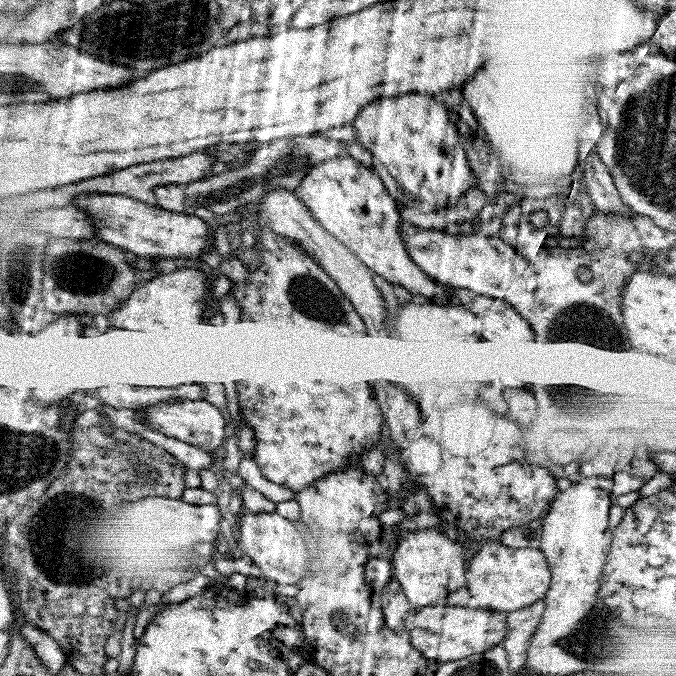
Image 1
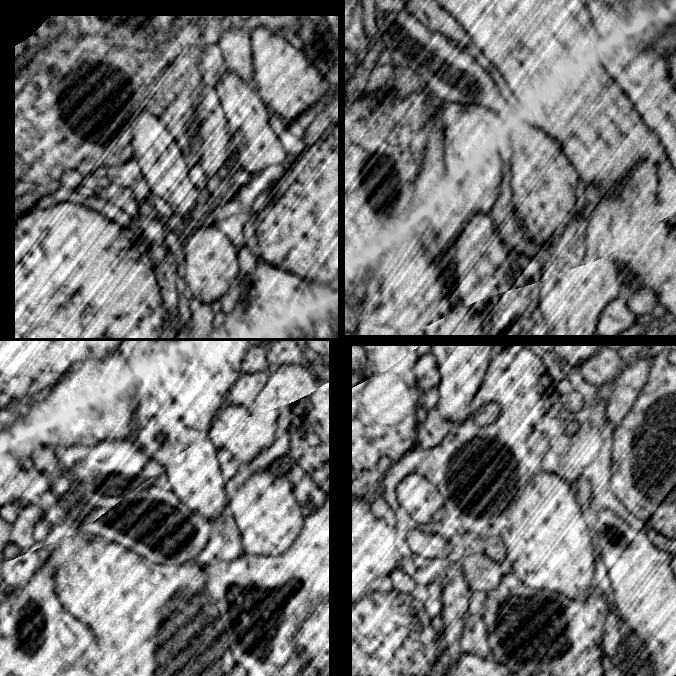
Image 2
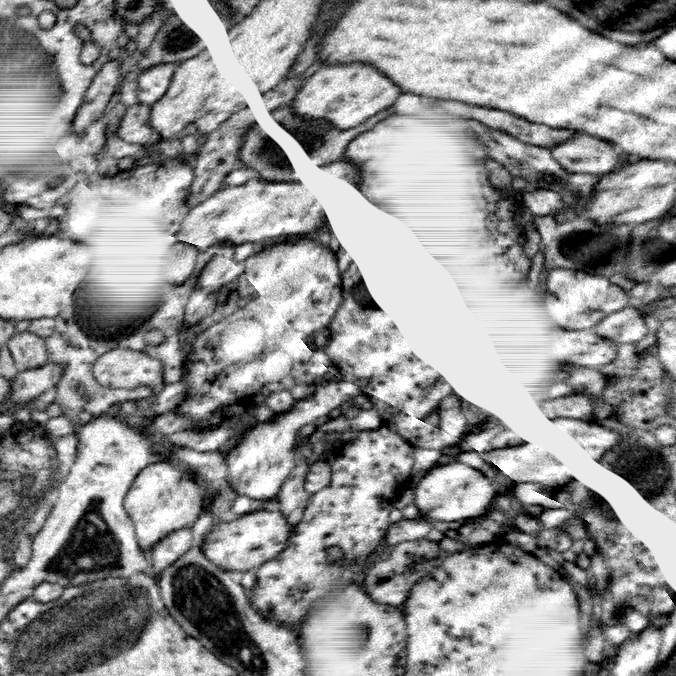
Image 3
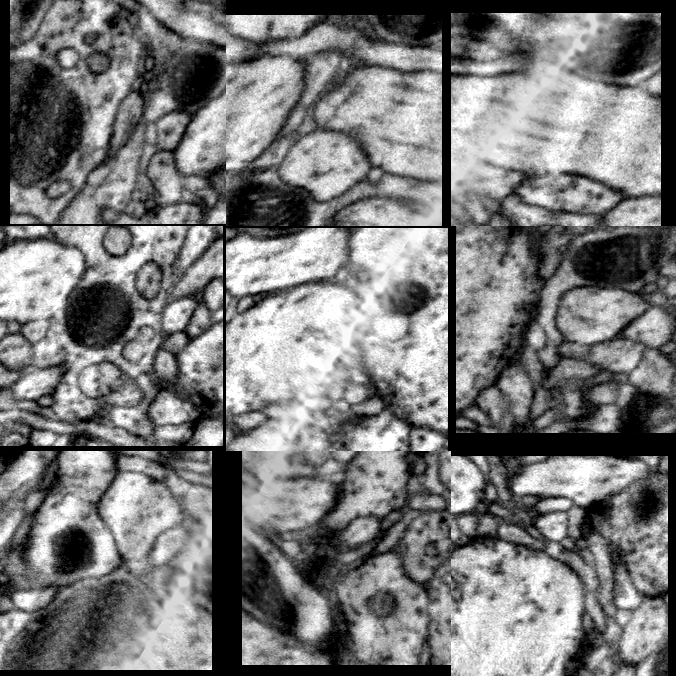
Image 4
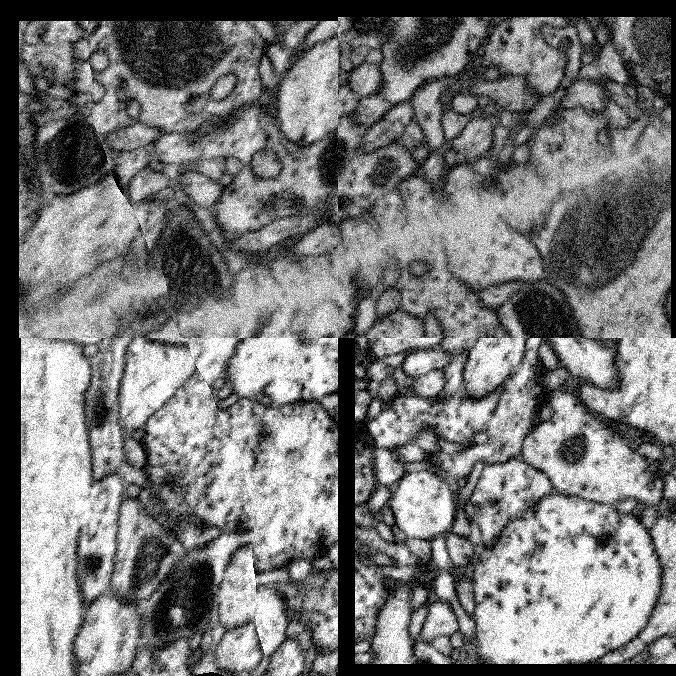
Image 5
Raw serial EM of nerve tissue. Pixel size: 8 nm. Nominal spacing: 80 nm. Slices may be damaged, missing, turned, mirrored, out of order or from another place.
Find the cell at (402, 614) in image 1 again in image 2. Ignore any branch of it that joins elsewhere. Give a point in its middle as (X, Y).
(242, 391)

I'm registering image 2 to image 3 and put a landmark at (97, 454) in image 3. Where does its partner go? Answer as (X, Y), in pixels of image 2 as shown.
(360, 562)

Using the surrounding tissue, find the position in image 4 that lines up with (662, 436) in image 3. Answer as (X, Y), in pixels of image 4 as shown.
(662, 466)

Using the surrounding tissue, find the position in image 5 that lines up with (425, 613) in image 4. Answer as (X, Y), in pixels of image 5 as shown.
(582, 488)

